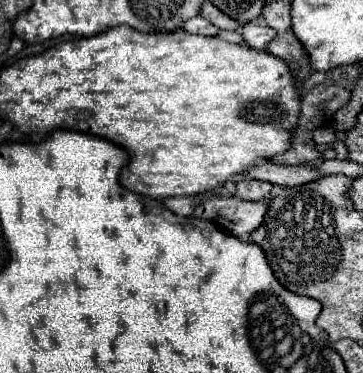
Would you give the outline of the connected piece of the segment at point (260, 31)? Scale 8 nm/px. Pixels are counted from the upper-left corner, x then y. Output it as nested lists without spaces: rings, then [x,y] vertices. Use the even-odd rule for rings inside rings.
[[[247,23],[243,27],[243,39],[251,49],[259,49],[263,51],[267,47],[267,43],[275,37],[275,31],[267,25],[259,25],[259,23]]]

